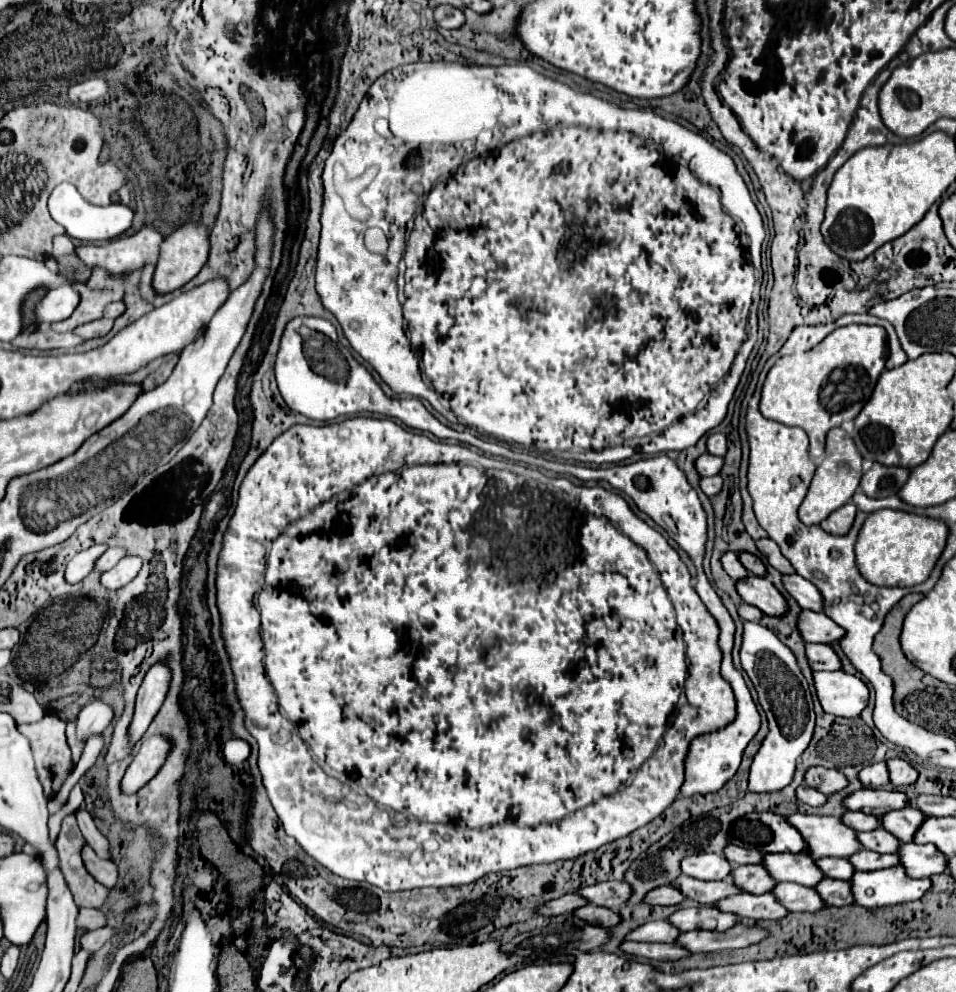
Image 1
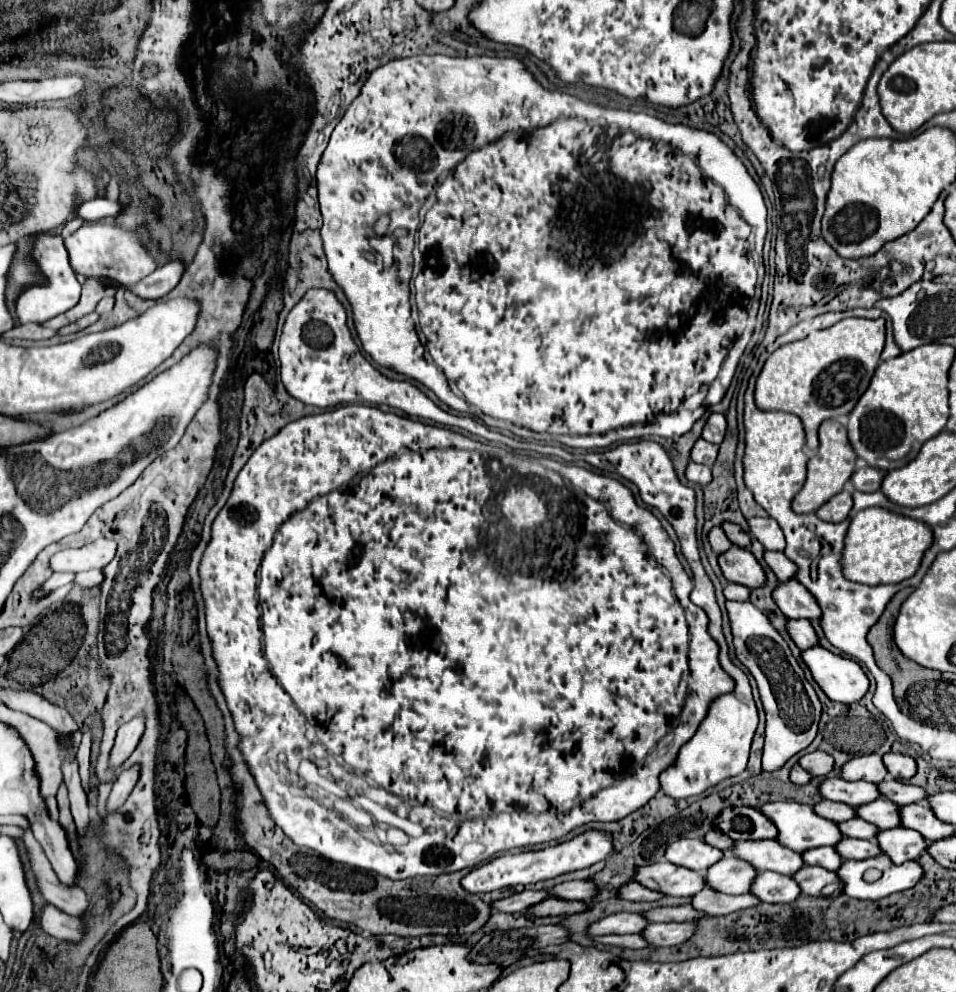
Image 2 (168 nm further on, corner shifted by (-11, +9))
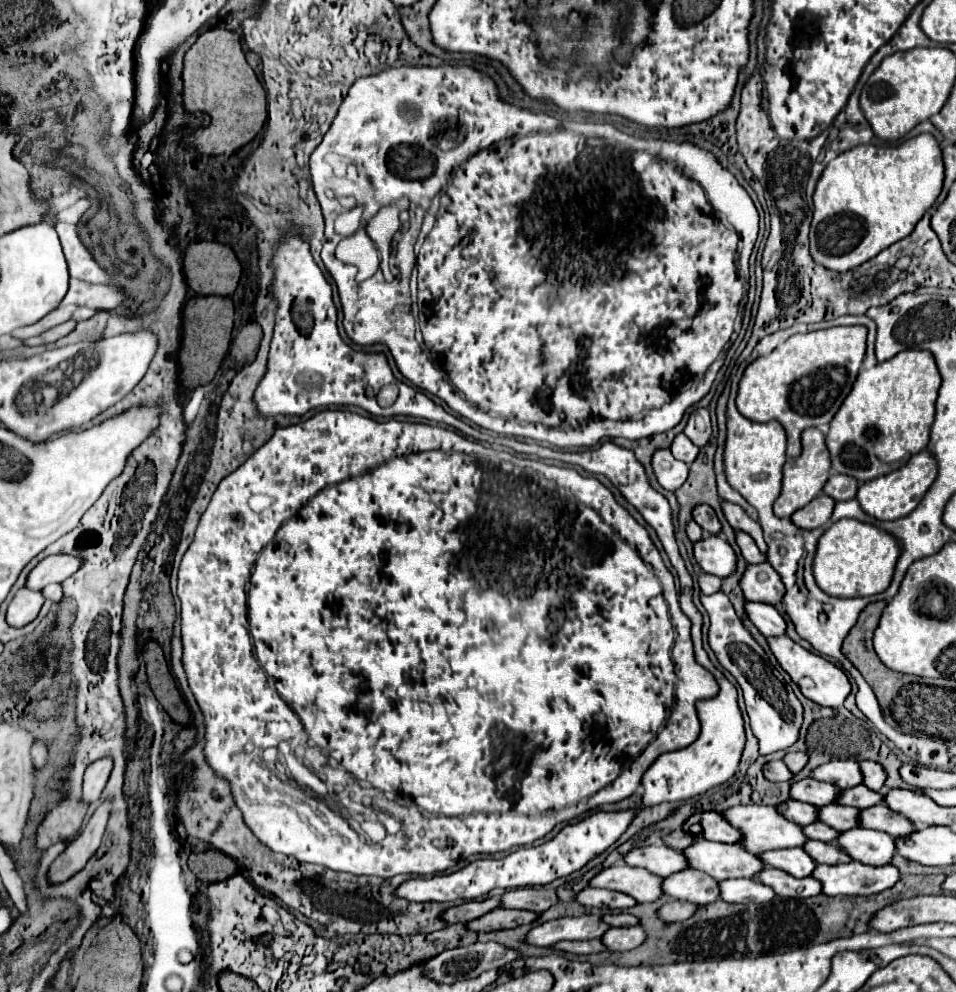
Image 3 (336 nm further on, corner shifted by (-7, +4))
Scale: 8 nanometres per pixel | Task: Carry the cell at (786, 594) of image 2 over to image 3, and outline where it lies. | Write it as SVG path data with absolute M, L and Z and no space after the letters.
M768 562L748 564L740 578L740 588L746 600L766 600L772 606L780 606L784 594L784 584Z

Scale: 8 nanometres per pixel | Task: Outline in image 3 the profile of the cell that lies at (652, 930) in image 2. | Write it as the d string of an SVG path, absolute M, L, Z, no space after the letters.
M630 926L630 928L610 928L606 934L600 938L600 942L612 950L612 952L624 952L640 946L644 942L646 934L640 926Z

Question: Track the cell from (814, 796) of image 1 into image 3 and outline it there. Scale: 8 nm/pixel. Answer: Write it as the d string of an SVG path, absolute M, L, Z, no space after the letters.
M772 760L772 762L766 762L762 766L762 772L768 780L772 782L784 782L784 780L790 780L792 778L792 772L786 768L786 764L782 760Z

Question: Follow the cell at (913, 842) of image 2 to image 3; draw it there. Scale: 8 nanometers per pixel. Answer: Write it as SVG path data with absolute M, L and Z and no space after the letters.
M850 828L848 832L840 832L836 844L842 846L850 858L872 866L890 864L894 856L894 840L886 836L886 832L874 832L868 828Z

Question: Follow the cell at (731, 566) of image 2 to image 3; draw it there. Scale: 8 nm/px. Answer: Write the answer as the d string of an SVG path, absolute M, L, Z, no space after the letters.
M704 536L702 540L694 542L694 558L700 568L708 574L726 578L736 568L736 554L720 536Z

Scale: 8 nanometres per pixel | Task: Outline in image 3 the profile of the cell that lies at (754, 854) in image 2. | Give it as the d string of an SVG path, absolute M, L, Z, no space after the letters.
M696 840L690 848L682 850L690 868L706 872L714 880L726 878L752 878L764 868L764 864L738 844L718 844L708 840Z

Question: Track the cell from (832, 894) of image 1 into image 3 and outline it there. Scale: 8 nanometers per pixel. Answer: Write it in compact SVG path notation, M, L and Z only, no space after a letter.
M766 866L766 872L758 872L756 880L762 884L768 884L776 892L776 896L782 896L782 898L810 898L822 892L822 884L818 884L818 880L814 880L812 876L794 878L770 866Z

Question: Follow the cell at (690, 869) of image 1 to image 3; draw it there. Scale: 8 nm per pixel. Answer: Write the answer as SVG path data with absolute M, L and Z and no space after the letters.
M644 846L644 848L632 848L624 862L634 868L644 868L660 878L666 878L678 870L688 868L688 862L682 852L672 850L668 846Z

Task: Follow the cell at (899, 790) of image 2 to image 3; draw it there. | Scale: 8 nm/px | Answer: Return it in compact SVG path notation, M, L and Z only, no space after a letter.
M858 784L850 790L842 790L842 800L838 800L838 804L842 804L842 806L854 806L860 810L864 810L872 804L878 804L878 802L882 802L882 794L868 790L864 784Z

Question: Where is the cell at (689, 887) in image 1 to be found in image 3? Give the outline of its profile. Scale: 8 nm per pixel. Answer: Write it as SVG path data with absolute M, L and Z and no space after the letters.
M608 866L602 872L598 872L592 880L592 888L606 888L616 890L632 896L636 902L652 902L662 896L660 890L662 878L650 874L642 868L630 868L630 866Z

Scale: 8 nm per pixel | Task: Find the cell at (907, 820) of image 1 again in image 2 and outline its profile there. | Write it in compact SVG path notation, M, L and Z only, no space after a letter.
M884 797L876 799L874 803L866 803L858 807L858 817L868 823L874 823L878 829L894 829L902 825L898 815L898 805Z

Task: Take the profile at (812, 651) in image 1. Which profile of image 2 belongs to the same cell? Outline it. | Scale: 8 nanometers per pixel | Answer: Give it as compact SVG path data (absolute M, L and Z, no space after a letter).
M790 619L790 621L788 621L788 633L792 635L794 643L796 643L800 649L810 649L810 647L820 645L814 627L812 627L810 621L806 621L806 619L798 619L798 621Z

